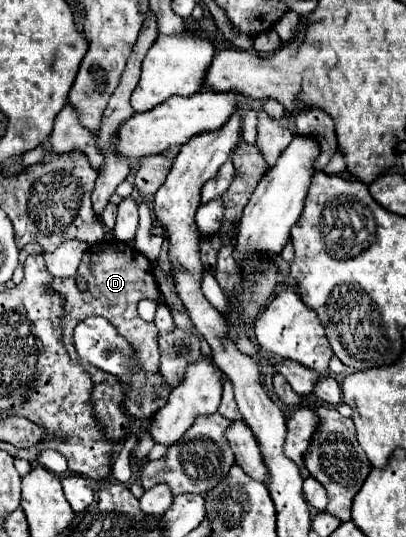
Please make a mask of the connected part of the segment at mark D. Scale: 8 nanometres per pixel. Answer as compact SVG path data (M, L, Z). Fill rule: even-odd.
M107 241L107 243L91 245L83 253L83 261L77 269L77 277L65 277L61 279L61 283L55 283L57 279L53 279L51 283L51 287L63 297L65 315L59 319L59 325L63 329L61 339L67 353L71 355L73 327L85 317L99 315L99 317L105 317L119 331L119 335L123 335L129 341L129 345L135 349L137 365L147 373L157 373L159 371L159 347L157 347L159 331L155 323L145 323L137 313L137 303L141 299L151 299L153 303L159 303L159 285L155 283L155 277L153 277L153 263L137 249L129 247L127 243ZM77 277L85 279L87 283L85 291L77 287Z

